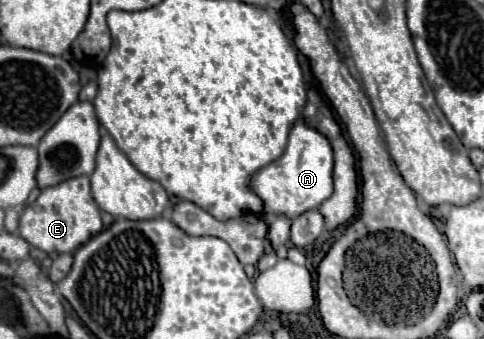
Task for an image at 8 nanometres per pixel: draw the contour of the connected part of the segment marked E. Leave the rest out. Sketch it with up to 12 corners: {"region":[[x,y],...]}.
{"region":[[88,175],[48,187],[18,235],[48,255],[74,253],[102,217]]}

